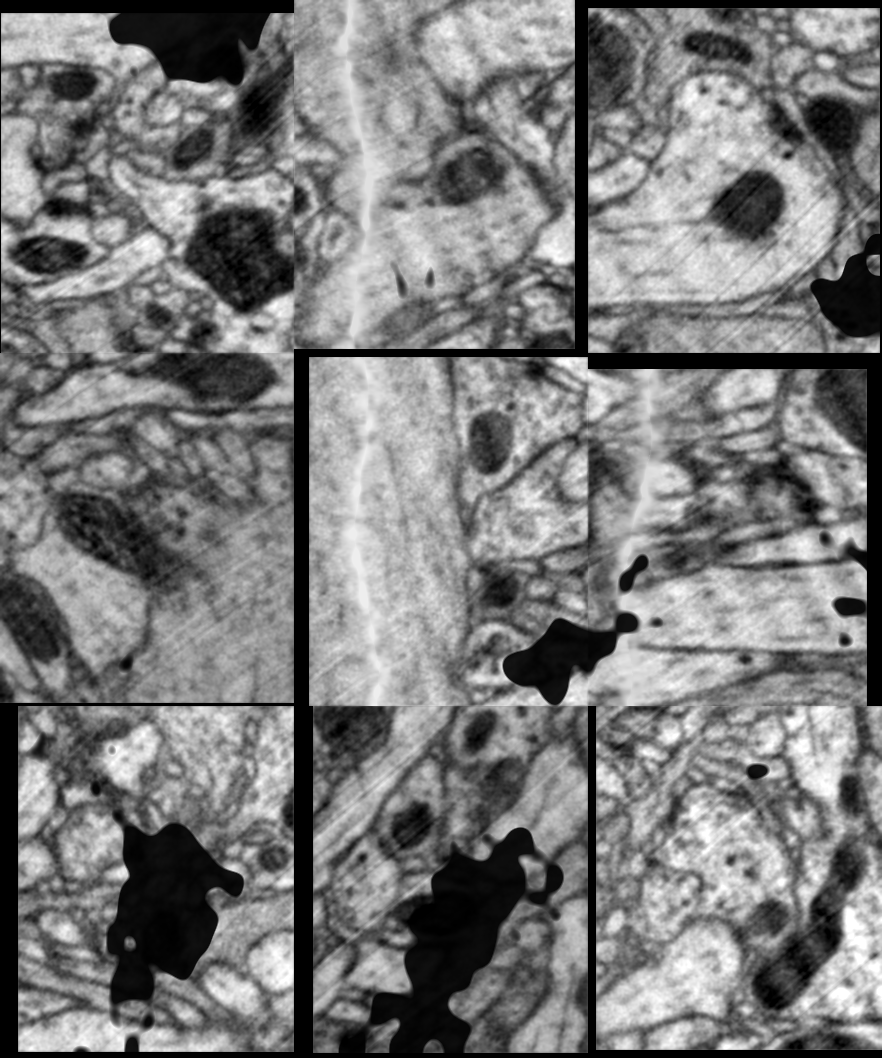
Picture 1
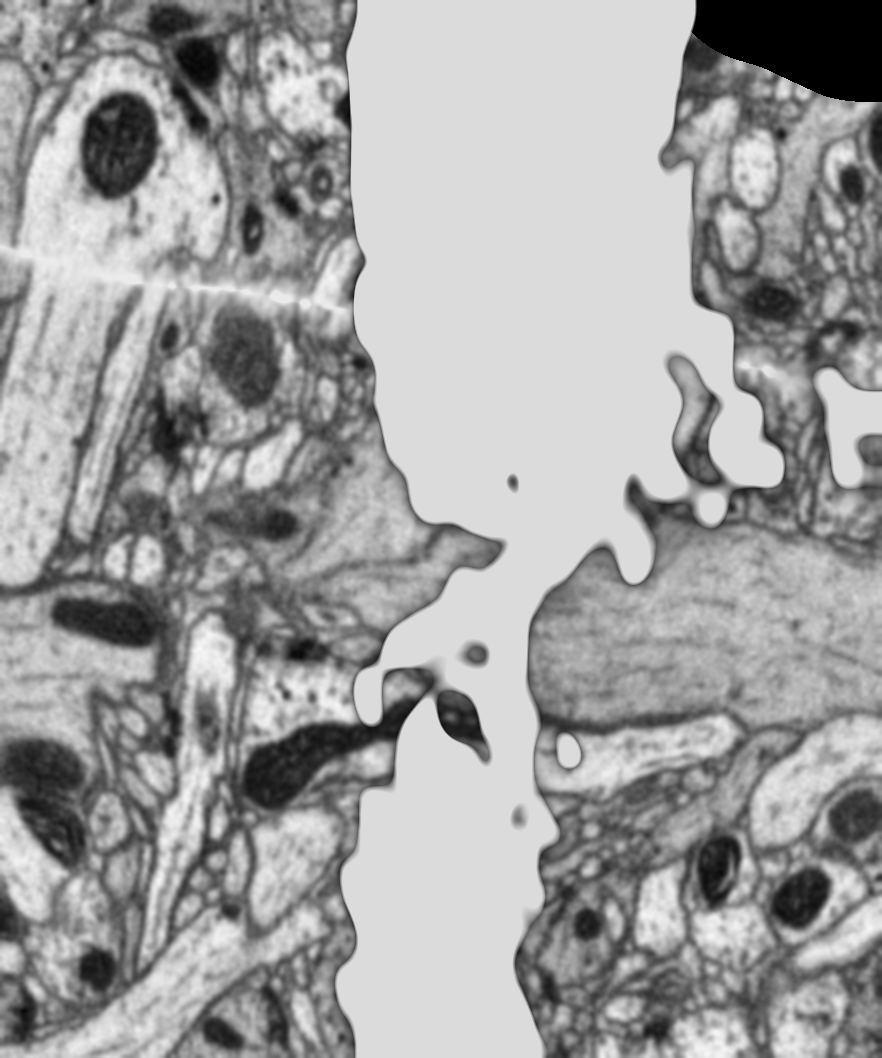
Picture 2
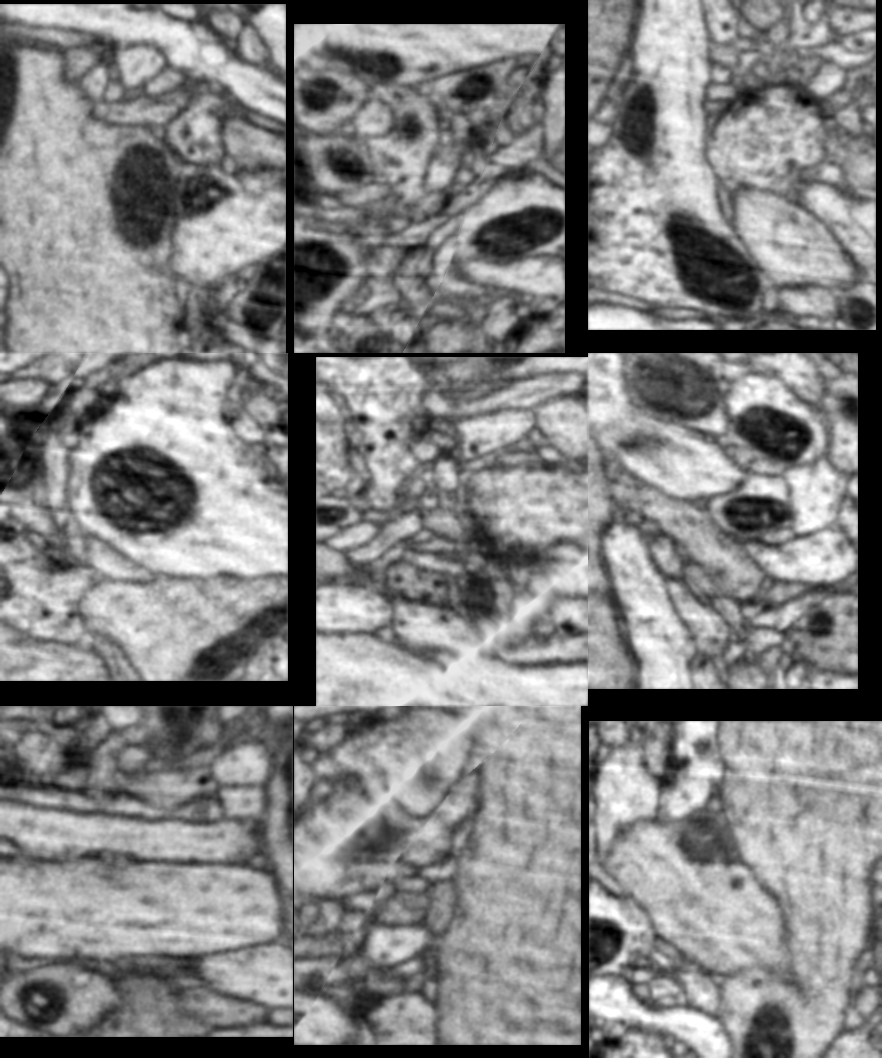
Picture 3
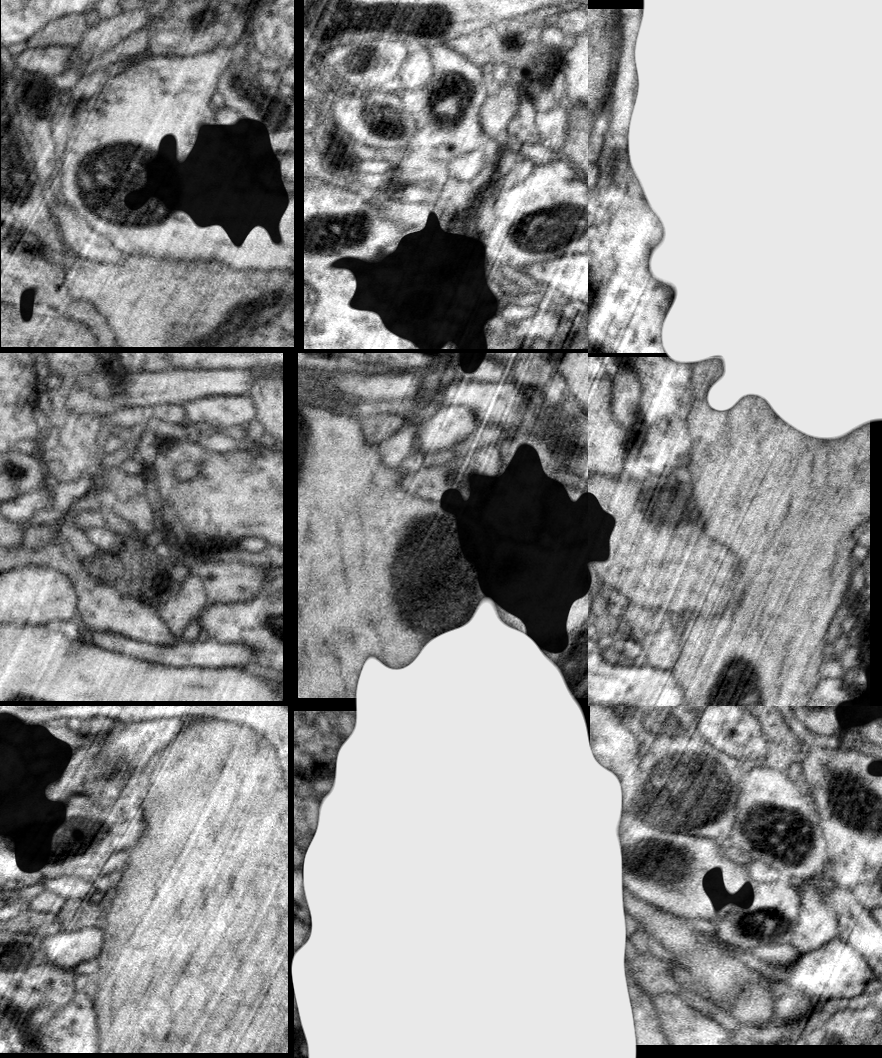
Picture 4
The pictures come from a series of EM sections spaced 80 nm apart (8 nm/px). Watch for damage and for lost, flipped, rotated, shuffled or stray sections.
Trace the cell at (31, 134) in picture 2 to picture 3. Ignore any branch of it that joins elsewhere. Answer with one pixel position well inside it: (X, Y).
(115, 566)

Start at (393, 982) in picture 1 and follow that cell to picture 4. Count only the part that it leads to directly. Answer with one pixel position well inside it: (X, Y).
(836, 971)

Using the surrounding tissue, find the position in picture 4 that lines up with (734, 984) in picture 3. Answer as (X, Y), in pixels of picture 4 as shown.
(703, 642)

